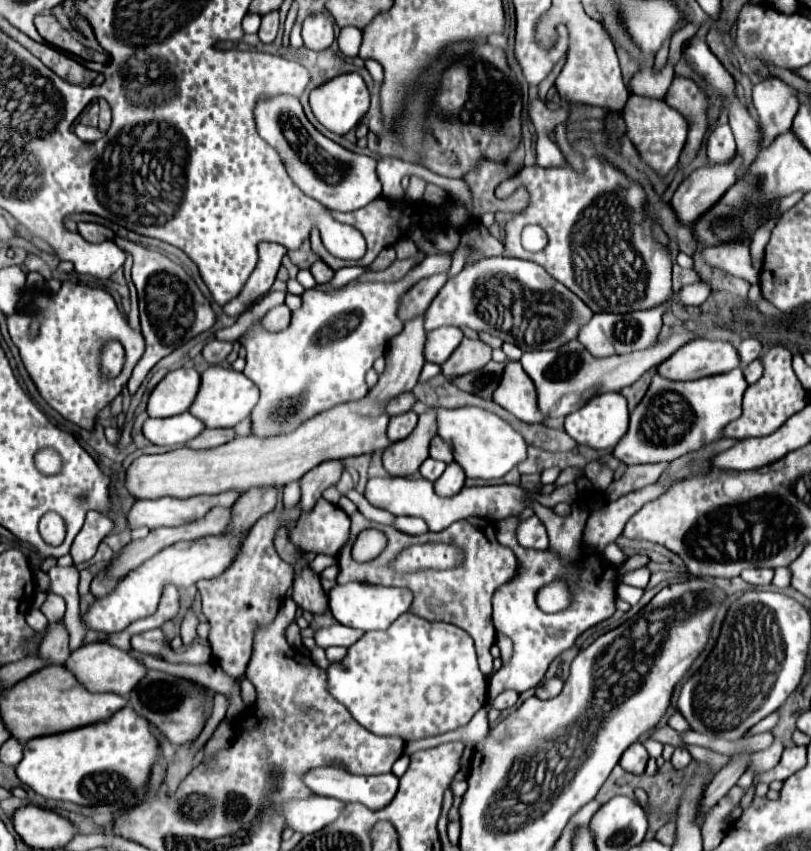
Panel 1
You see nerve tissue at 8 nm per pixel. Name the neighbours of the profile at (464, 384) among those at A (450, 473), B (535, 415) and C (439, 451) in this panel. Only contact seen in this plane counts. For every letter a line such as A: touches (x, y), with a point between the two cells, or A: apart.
A: apart
B: touches (500, 379)
C: apart

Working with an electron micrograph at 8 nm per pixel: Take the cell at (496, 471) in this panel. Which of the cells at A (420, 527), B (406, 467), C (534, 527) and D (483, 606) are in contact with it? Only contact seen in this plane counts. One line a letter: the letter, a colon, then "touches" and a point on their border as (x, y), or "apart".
A: apart
B: touches (437, 421)
C: apart
D: apart

